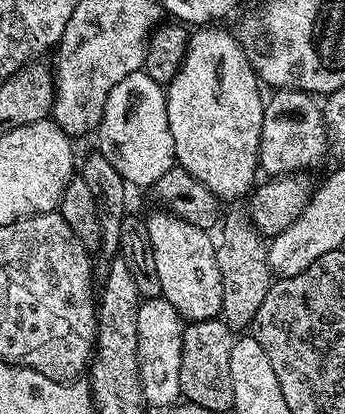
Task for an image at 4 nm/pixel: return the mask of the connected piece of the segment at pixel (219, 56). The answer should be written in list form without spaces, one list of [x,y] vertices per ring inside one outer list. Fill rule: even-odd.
[[[200,26],[189,35],[182,66],[166,86],[166,114],[170,122],[170,134],[174,138],[177,165],[194,174],[221,201],[228,202],[239,196],[247,197],[257,183],[266,100],[263,95],[260,97],[262,81],[252,67],[244,45],[233,33],[231,36],[226,29],[220,27],[224,26]]]

